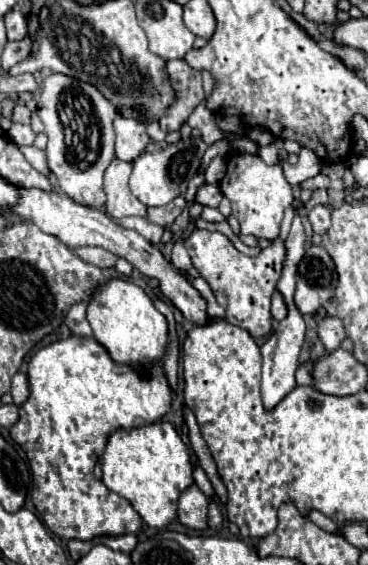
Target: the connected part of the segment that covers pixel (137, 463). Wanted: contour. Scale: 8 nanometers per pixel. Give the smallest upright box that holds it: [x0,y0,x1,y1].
[101,421,193,529]

